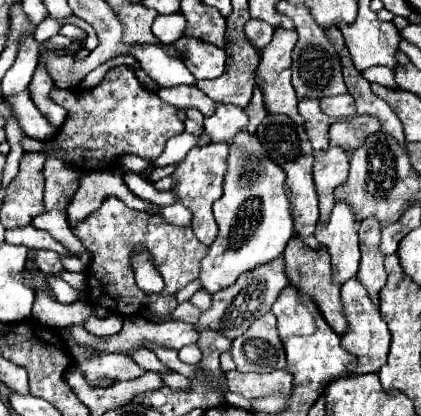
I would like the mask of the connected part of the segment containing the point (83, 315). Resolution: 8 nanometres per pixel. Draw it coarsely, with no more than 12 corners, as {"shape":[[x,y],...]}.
{"shape":[[44,288],[36,290],[32,318],[48,328],[82,324],[86,302],[60,304]]}

